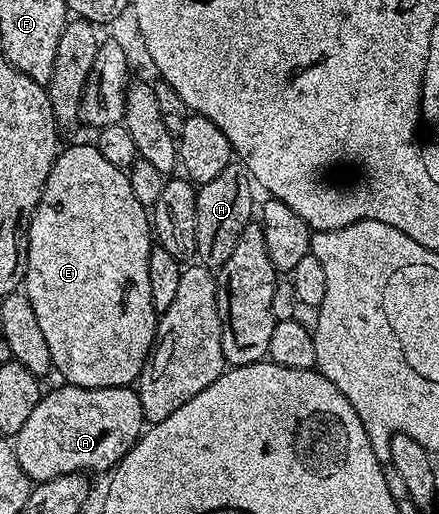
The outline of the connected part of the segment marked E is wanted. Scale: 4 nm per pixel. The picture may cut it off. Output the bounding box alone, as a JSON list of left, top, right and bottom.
[23,145,159,388]

